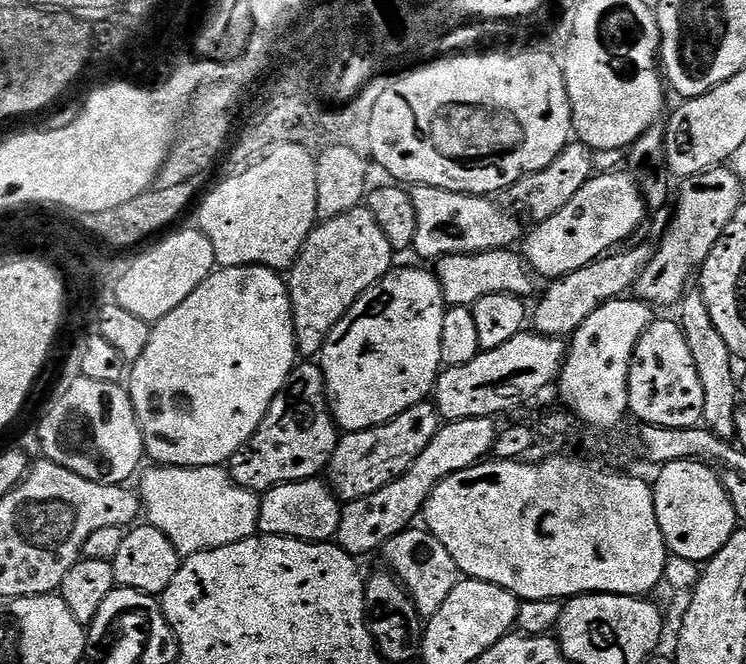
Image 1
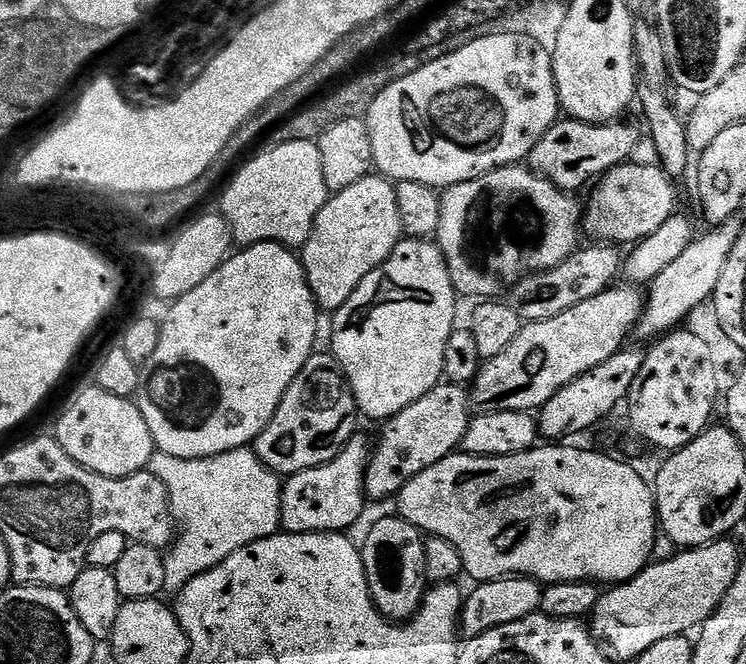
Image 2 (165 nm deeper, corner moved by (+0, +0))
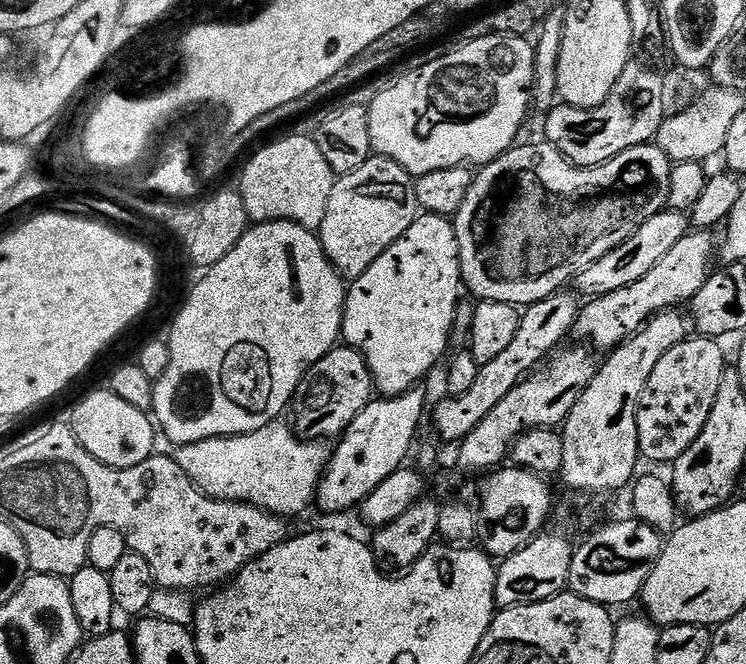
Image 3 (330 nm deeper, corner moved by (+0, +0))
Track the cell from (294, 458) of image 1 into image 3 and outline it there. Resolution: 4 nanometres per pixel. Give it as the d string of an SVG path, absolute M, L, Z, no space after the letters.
M347 346L331 348L317 364L310 366L310 370L304 376L304 381L298 386L290 405L290 412L296 415L296 420L294 419L295 431L303 439L313 442L329 442L328 440L332 439L335 441L337 438L343 437L354 422L354 418L358 418L358 414L362 414L362 410L366 410L366 406L372 399L374 399L372 375L363 354L357 348Z

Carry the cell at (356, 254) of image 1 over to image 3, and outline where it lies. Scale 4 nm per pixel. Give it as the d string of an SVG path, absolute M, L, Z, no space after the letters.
M373 155L358 170L333 183L326 218L318 229L320 244L328 261L349 281L357 280L406 230L422 209L416 197L415 179L398 162Z

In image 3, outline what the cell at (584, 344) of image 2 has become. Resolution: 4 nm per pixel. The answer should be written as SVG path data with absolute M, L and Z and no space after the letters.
M690 230L682 238L682 242L673 246L670 254L665 254L658 266L653 266L645 276L638 278L638 282L622 286L622 290L614 290L605 296L589 299L581 307L580 317L576 319L575 335L580 335L584 339L581 341L587 342L593 349L611 350L619 344L626 343L653 316L687 305L712 277L712 263L717 263L718 260L716 234L712 230Z

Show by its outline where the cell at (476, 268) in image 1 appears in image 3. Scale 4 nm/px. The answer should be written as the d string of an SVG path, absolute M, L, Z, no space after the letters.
M665 210L654 214L654 218L647 220L633 236L626 238L622 246L610 250L610 254L598 258L598 262L586 266L586 270L580 272L574 281L579 295L584 298L605 296L614 290L622 290L622 286L638 282L638 278L645 276L653 266L658 266L660 259L670 254L670 249L678 246L678 242L682 242L689 231L690 220L683 211Z

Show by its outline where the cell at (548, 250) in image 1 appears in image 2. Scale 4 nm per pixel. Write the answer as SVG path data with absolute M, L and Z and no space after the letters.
M631 162L620 164L606 172L591 189L590 206L582 216L585 235L596 242L619 244L639 243L675 215L675 183L658 164L638 166Z

